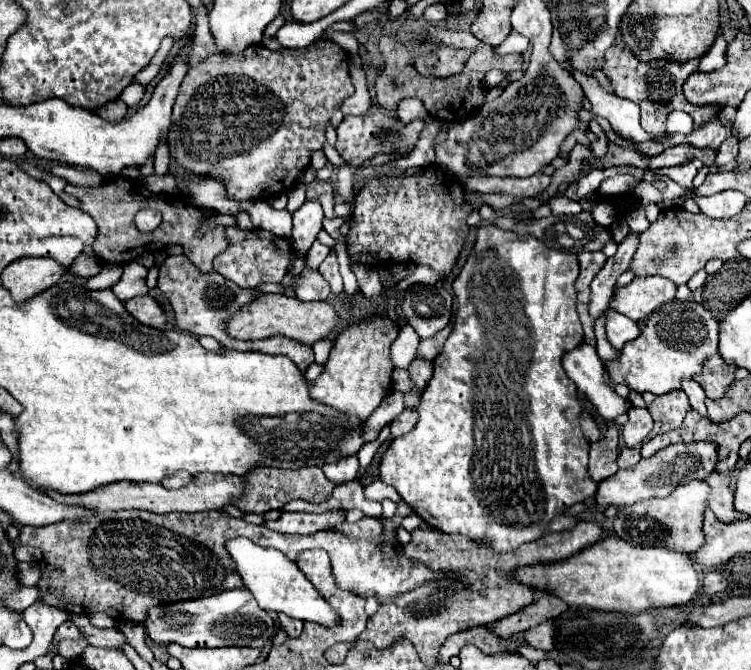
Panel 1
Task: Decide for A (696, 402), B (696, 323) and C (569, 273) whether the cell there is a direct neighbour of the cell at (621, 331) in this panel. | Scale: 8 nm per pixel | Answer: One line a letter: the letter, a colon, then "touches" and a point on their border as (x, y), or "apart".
A: apart
B: touches (630, 341)
C: apart

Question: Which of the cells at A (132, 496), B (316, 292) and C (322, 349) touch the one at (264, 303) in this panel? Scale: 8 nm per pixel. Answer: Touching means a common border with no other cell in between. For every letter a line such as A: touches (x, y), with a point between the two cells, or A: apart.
A: apart
B: touches (309, 300)
C: touches (321, 338)

